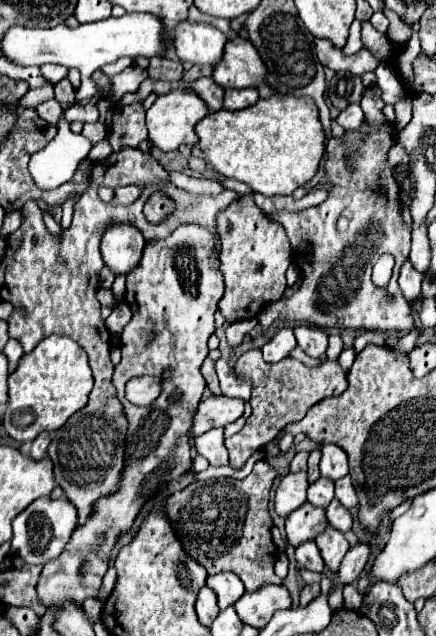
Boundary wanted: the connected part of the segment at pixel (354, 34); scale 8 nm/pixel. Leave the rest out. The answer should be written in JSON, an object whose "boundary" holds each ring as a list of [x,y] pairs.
{"boundary":[[[354,19],[352,25],[350,26],[348,41],[342,51],[346,55],[353,55],[362,48],[363,44],[361,41],[361,22],[357,19]]]}

